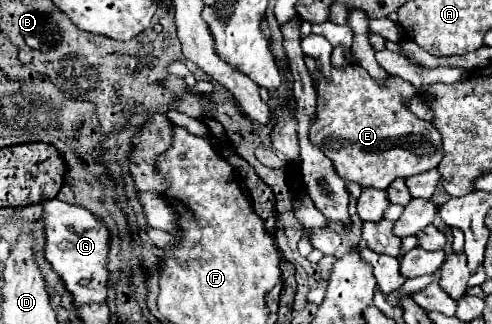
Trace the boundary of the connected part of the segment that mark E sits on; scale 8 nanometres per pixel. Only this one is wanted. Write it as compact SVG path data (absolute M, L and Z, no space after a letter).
M306 57L304 61L308 71L318 79L318 107L316 121L310 127L310 141L322 149L342 179L362 187L388 189L398 177L406 179L438 167L444 155L440 133L404 105L406 99L418 93L410 83L400 77L390 77L386 87L380 87L356 63L332 69L332 81L326 81L316 69L314 59Z

